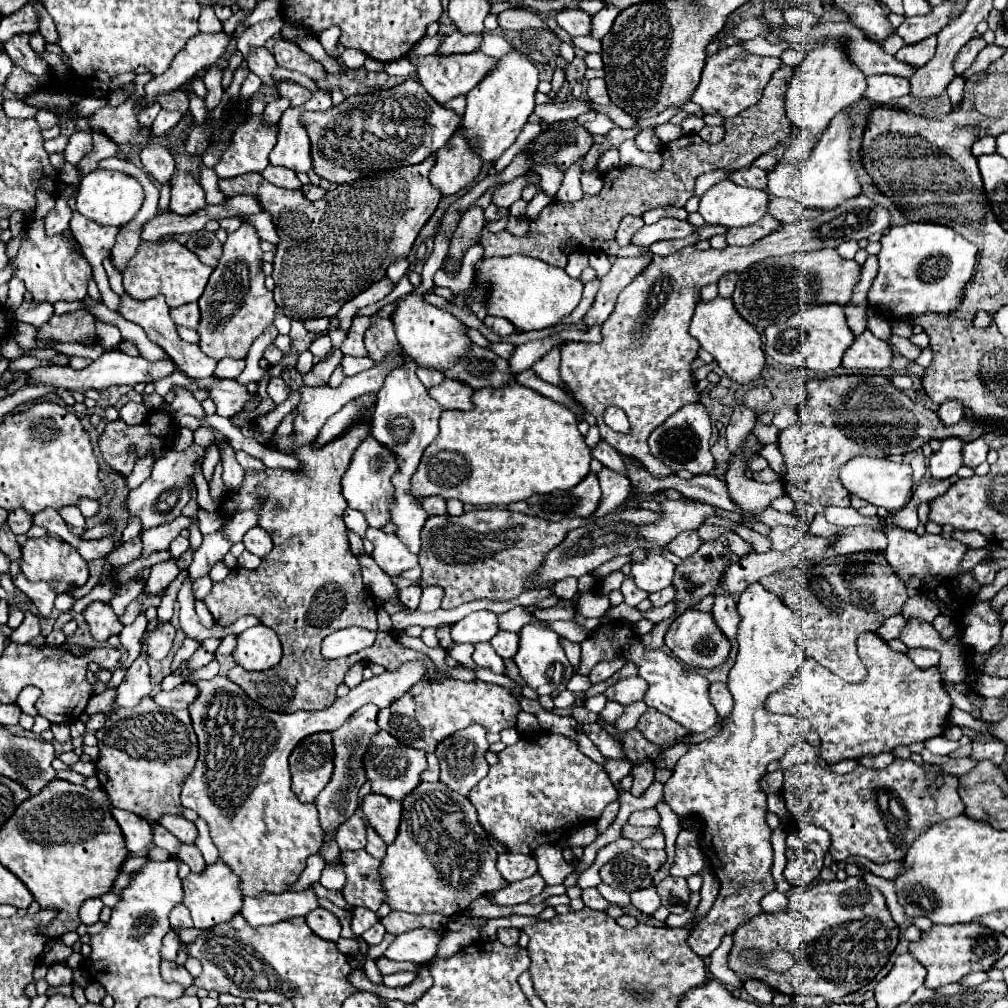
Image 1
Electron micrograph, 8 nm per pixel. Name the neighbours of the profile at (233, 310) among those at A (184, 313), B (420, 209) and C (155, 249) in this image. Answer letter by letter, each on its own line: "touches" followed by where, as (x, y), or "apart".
A: touches (200, 315)
B: touches (275, 302)
C: touches (205, 286)

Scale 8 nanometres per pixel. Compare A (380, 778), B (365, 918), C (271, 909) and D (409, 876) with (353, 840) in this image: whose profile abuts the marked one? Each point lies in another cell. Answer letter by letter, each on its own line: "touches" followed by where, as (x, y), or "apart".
A: apart
B: apart
C: apart
D: apart

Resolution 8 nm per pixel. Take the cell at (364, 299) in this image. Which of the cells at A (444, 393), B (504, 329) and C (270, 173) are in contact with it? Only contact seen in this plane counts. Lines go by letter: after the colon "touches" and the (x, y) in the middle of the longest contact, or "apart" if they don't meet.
A: apart
B: apart
C: apart

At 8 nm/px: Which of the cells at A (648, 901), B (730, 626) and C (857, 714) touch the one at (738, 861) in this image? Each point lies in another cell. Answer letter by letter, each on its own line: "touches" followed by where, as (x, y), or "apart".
A: apart
B: touches (739, 622)
C: touches (786, 714)

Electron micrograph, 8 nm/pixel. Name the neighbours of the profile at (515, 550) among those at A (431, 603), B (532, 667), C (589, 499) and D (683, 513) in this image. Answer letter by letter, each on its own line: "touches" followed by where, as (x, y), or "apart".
A: touches (439, 587)
B: apart
C: touches (545, 518)
D: touches (555, 547)

